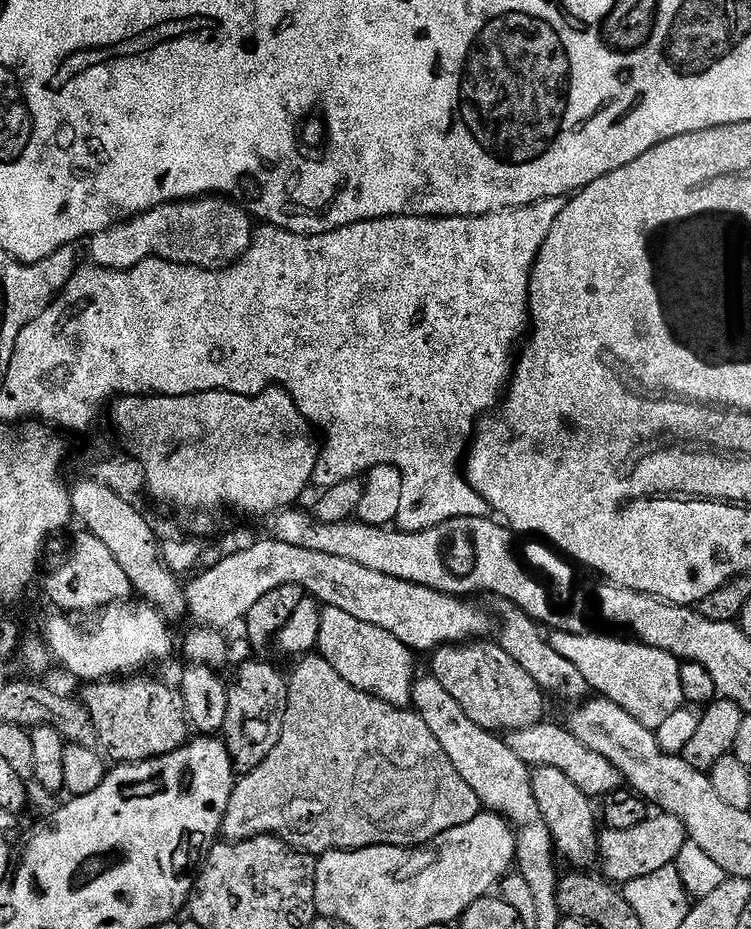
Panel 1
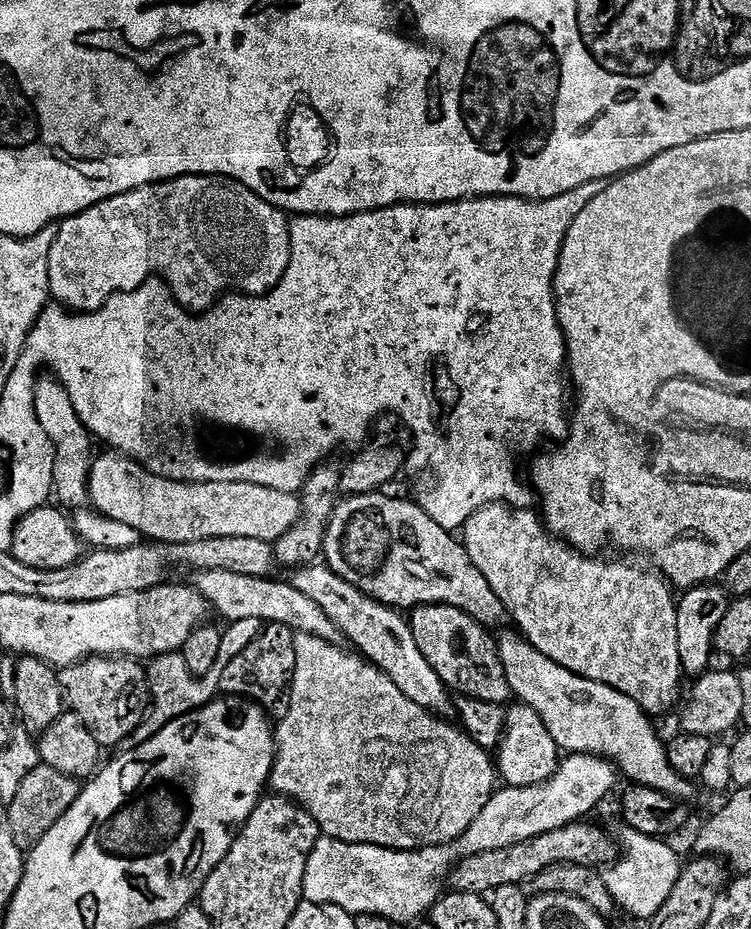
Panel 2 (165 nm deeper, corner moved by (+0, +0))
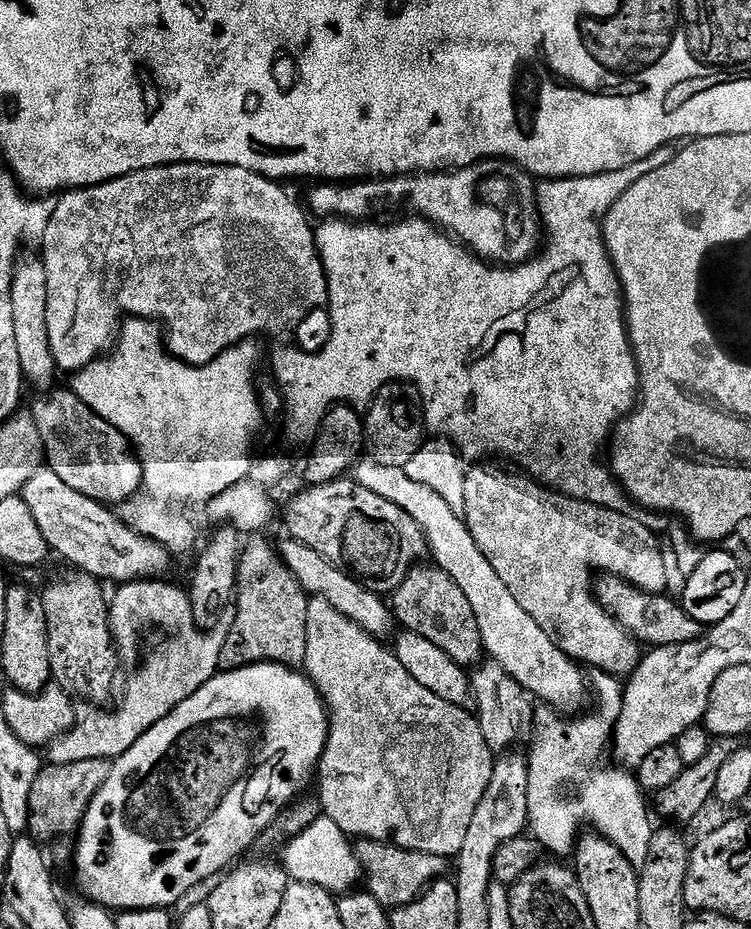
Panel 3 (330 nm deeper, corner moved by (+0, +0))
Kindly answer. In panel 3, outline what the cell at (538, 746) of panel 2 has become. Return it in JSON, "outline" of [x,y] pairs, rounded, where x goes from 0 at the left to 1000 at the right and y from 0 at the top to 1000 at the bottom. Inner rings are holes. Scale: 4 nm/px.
{"outline":[[[654,708],[646,709],[627,729],[631,770],[639,777],[647,803],[652,803],[656,811],[666,812],[687,803],[691,797],[702,798],[711,788],[711,753],[706,746]]]}

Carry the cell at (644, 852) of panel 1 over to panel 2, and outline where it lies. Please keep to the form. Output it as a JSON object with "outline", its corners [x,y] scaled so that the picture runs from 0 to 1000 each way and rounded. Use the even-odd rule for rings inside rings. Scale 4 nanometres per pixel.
{"outline":[[[768,885],[755,887],[743,893],[732,893],[727,898],[716,898],[700,906],[690,906],[668,915],[652,915],[642,919],[619,921],[599,940],[601,955],[609,960],[654,961],[663,954],[680,952],[696,953],[711,941],[727,936],[727,932],[739,930],[768,930],[798,935],[810,932],[822,925],[823,909],[819,903],[804,900],[804,896],[788,885]],[[804,930],[804,931],[799,931]]]}

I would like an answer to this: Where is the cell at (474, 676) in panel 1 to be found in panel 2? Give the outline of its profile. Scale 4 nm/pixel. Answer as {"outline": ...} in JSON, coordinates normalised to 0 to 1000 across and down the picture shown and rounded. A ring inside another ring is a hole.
{"outline":[[[565,650],[547,656],[546,671],[557,700],[562,700],[567,713],[578,717],[578,726],[583,726],[603,746],[667,760],[683,752],[656,681],[626,665],[626,661],[594,650]]]}

